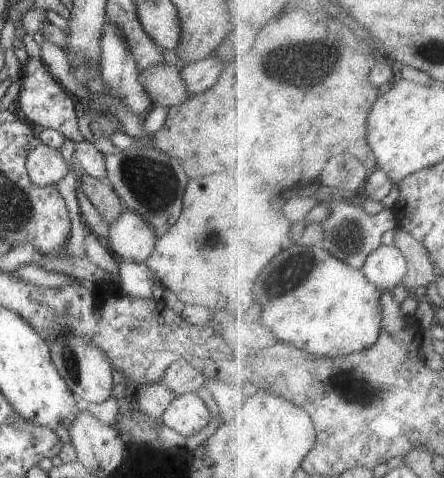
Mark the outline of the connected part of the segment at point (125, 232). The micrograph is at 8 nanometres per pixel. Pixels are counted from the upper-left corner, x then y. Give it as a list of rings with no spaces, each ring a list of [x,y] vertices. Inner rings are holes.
[[[125,211],[108,231],[107,248],[117,261],[144,264],[154,252],[156,235],[146,221],[131,211]]]

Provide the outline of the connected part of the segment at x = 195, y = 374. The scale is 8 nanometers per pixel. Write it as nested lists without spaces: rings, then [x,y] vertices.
[[[188,361],[173,362],[163,376],[162,384],[176,396],[195,393],[207,383],[205,376]]]

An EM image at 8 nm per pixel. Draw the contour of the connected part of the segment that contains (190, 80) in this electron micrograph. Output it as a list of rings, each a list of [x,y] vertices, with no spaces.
[[[216,54],[198,62],[184,65],[180,76],[186,83],[189,96],[196,96],[209,89],[218,80],[219,74],[225,66]]]

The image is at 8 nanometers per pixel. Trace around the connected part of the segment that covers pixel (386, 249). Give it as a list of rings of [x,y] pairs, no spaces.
[[[382,245],[373,252],[364,268],[370,282],[373,282],[384,292],[391,291],[396,286],[403,285],[409,273],[409,258],[397,245]]]

